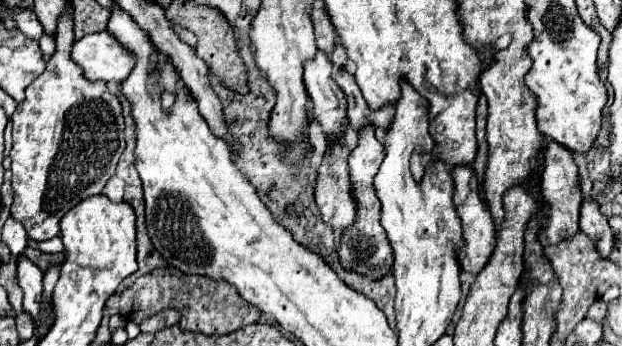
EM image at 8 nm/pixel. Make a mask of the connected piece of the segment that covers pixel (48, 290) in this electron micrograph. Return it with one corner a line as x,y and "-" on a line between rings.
50,267
48,273
44,275
44,293
46,293
46,299
52,297
52,289
58,281
58,275
60,275
60,267

